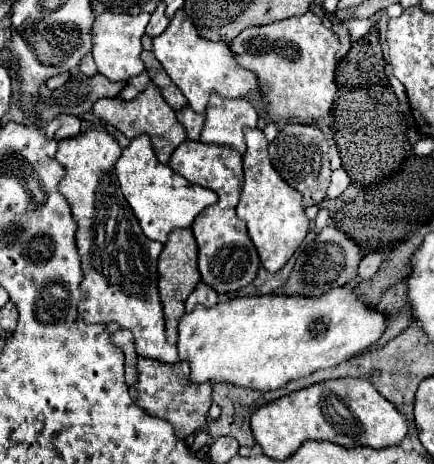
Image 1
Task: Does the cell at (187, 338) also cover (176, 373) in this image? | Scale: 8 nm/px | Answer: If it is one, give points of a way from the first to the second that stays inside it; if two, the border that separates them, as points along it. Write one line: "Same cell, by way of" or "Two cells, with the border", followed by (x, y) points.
Two cells, with the border (180, 360), (186, 360), (190, 362), (191, 373), (189, 378), (194, 383), (212, 382), (213, 384)

